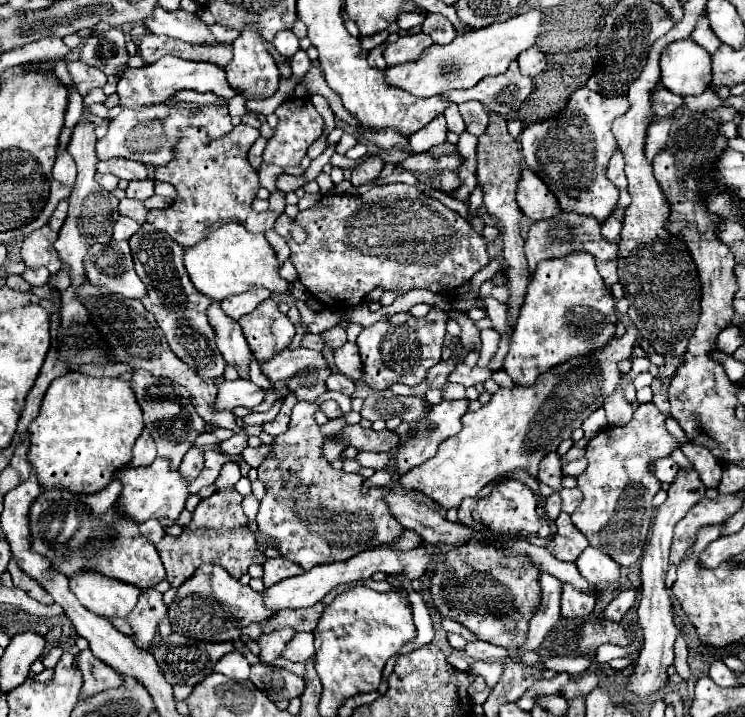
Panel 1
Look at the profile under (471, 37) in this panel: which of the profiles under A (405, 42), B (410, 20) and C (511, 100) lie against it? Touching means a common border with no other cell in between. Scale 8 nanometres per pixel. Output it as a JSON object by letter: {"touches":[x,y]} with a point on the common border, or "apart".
{"A":{"touches":[412,60]},"B":"apart","C":{"touches":[481,79]}}

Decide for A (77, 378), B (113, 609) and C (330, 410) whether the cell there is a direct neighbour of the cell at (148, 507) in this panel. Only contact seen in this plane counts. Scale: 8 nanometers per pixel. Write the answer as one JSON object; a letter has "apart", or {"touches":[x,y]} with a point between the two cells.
{"A":{"touches":[120,467]},"B":"apart","C":"apart"}

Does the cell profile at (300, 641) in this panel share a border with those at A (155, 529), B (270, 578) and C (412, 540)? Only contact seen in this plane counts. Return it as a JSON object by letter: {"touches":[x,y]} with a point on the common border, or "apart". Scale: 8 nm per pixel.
{"A":"apart","B":"apart","C":"apart"}

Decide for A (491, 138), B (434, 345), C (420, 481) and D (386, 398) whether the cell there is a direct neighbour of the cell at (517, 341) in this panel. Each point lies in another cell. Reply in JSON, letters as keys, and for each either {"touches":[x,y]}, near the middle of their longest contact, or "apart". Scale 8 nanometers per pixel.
{"A":{"touches":[516,321]},"B":"apart","C":{"touches":[564,362]},"D":"apart"}

